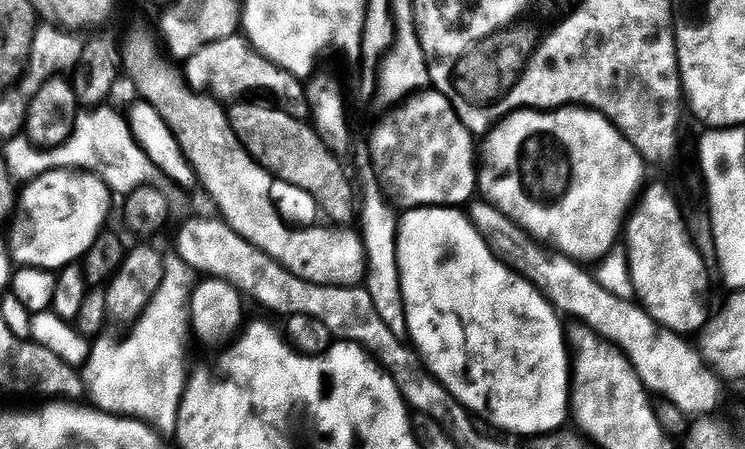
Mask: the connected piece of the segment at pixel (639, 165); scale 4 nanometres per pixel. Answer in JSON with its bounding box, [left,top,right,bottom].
[528,106,646,260]

